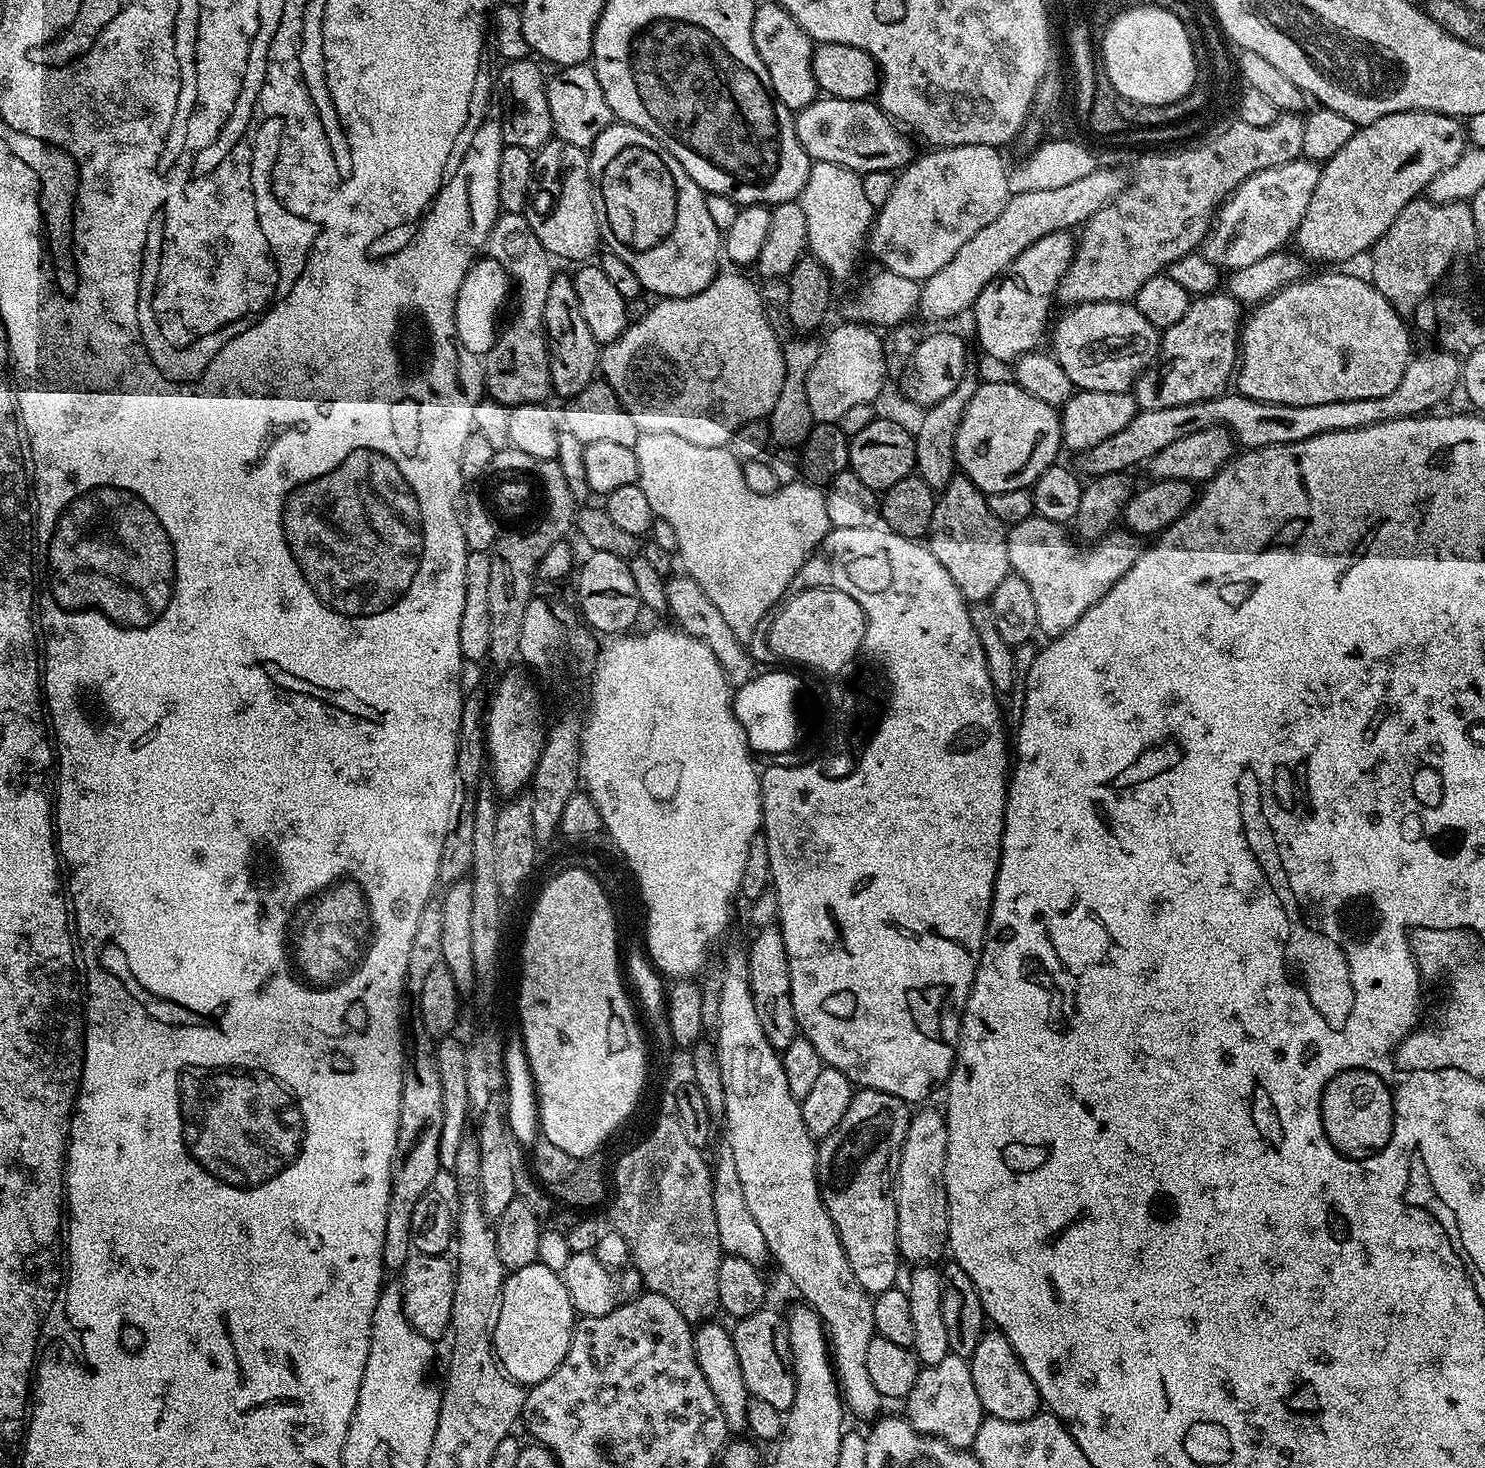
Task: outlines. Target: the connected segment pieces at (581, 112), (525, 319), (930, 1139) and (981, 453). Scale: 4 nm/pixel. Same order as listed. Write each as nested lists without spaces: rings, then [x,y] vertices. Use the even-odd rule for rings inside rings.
[[[591,63],[575,64],[560,68],[557,76],[547,81],[548,105],[555,139],[570,142],[570,146],[591,149],[593,142],[614,123],[610,106],[604,97],[602,86],[596,77],[596,69]]]
[[[501,211],[488,235],[486,252],[505,269],[509,281],[514,285],[514,292],[516,288],[516,300],[520,303],[516,308],[516,317],[513,318],[512,325],[505,332],[501,331],[497,335],[495,344],[483,357],[484,387],[487,395],[498,401],[499,404],[509,406],[539,404],[547,401],[549,399],[547,396],[550,396],[552,379],[548,369],[548,342],[544,335],[544,311],[546,310],[546,298],[550,294],[550,282],[554,275],[553,257],[548,255],[542,242],[538,242],[534,230],[528,225],[528,217],[524,212]]]
[[[920,1106],[920,1108],[911,1113],[908,1117],[908,1129],[906,1130],[906,1138],[904,1139],[904,1145],[900,1151],[900,1167],[896,1169],[896,1185],[894,1188],[894,1195],[896,1197],[896,1213],[898,1214],[898,1246],[900,1247],[901,1257],[905,1261],[913,1260],[911,1263],[916,1266],[928,1266],[936,1260],[940,1255],[945,1255],[948,1248],[948,1195],[946,1194],[946,1186],[944,1185],[944,1167],[946,1166],[946,1146],[948,1145],[948,1121],[945,1113],[940,1112],[936,1108],[924,1108],[928,1106]]]
[[[1015,382],[1008,384],[985,384],[981,383],[976,389],[976,393],[970,398],[970,402],[966,406],[966,410],[960,419],[960,425],[956,431],[956,466],[963,475],[967,476],[970,482],[974,482],[974,486],[978,486],[981,492],[991,494],[993,492],[1001,492],[1002,490],[1018,490],[1019,488],[1028,488],[1036,483],[1036,479],[1040,477],[1051,464],[1057,463],[1056,456],[1062,452],[1062,441],[1060,438],[1060,412],[1055,407],[1048,405],[1046,402],[1039,401],[1038,398],[1032,397],[1030,393],[1019,387]]]

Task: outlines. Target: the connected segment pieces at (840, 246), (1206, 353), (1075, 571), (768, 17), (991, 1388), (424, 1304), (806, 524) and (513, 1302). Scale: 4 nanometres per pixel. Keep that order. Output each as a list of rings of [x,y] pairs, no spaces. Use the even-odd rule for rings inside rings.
[[[818,160],[813,163],[804,191],[798,197],[806,214],[807,251],[836,282],[851,274],[860,251],[865,251],[866,237],[874,219],[874,207],[866,198],[861,177],[861,173]]]
[[[1227,294],[1196,296],[1189,303],[1186,314],[1182,314],[1182,318],[1174,322],[1174,326],[1163,329],[1158,353],[1160,369],[1156,369],[1156,366],[1149,366],[1136,377],[1134,395],[1137,409],[1162,410],[1170,406],[1186,406],[1225,395],[1227,388],[1224,387],[1227,384],[1229,387],[1238,367],[1238,345],[1242,327],[1242,312],[1240,316],[1240,311],[1242,311],[1242,305],[1233,296]]]
[[[1033,514],[1030,518],[1011,525],[1006,532],[1009,569],[1015,575],[1021,576],[1026,586],[1030,586],[1030,594],[1034,594],[1034,610],[1038,610],[1037,629],[1041,633],[1045,632],[1045,637],[1048,638],[1061,636],[1066,630],[1070,630],[1070,626],[1074,626],[1074,622],[1078,622],[1082,614],[1086,614],[1090,606],[1097,604],[1108,593],[1110,586],[1114,586],[1114,582],[1118,582],[1118,578],[1122,578],[1126,570],[1134,566],[1134,562],[1140,557],[1142,551],[1141,545],[1136,545],[1139,544],[1137,537],[1127,530],[1109,531],[1103,538],[1087,546],[1081,546],[1079,543],[1071,544],[1064,531],[1066,531],[1065,525],[1055,524]]]
[[[778,2],[755,5],[752,14],[754,46],[770,74],[772,93],[788,108],[799,110],[817,99],[816,79],[812,76],[814,41]]]
[[[998,1330],[985,1331],[970,1357],[970,1367],[974,1378],[974,1390],[978,1390],[980,1404],[985,1413],[1003,1420],[1029,1420],[1041,1411],[1042,1401],[1034,1378],[1026,1374],[1026,1366],[1014,1354],[1010,1342]]]
[[[416,1252],[408,1257],[398,1276],[404,1313],[428,1342],[437,1342],[449,1335],[452,1323],[452,1307],[454,1306],[454,1286],[456,1285],[456,1269],[447,1255],[431,1256]]]
[[[641,432],[635,449],[636,457],[638,458],[638,474],[640,475],[638,483],[642,490],[646,490],[646,498],[650,502],[650,510],[654,510],[657,520],[665,520],[670,522],[670,526],[674,526],[674,534],[678,534],[676,552],[679,559],[680,556],[684,559],[683,571],[695,579],[698,586],[706,592],[706,596],[718,608],[719,613],[722,614],[723,621],[730,626],[737,639],[741,642],[751,640],[758,622],[762,622],[762,618],[769,615],[785,599],[786,593],[792,587],[794,574],[808,560],[808,555],[822,543],[824,535],[830,530],[828,515],[826,514],[826,498],[823,491],[811,482],[797,482],[781,486],[772,496],[754,494],[754,490],[750,490],[750,486],[746,486],[746,478],[744,477],[741,461],[737,460],[736,455],[727,447],[707,448],[706,446],[694,446],[694,442],[686,442],[686,438],[678,438],[678,434]]]
[[[539,1262],[530,1266],[522,1266],[522,1270],[517,1272],[508,1272],[504,1278],[504,1289],[500,1295],[500,1306],[496,1309],[496,1318],[492,1325],[492,1346],[496,1354],[497,1360],[500,1362],[500,1367],[503,1368],[505,1374],[515,1380],[516,1383],[525,1386],[531,1386],[542,1382],[546,1378],[550,1378],[550,1374],[554,1374],[554,1370],[558,1370],[558,1366],[562,1362],[562,1358],[566,1358],[566,1350],[570,1350],[570,1342],[572,1341],[572,1329],[576,1327],[578,1313],[572,1307],[572,1299],[564,1285],[564,1277],[559,1272],[548,1269],[546,1265]]]

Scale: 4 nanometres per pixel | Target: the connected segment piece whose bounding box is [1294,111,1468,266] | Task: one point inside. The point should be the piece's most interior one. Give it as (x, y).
(1386, 164)

